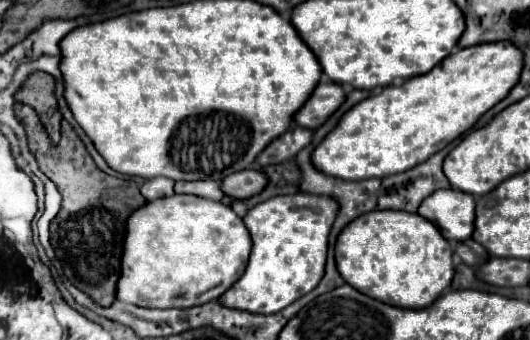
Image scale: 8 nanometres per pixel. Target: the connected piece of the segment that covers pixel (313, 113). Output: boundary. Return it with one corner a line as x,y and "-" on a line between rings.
321,81
309,101
297,111
295,121
301,127
317,129
321,127
345,101
345,89
333,81

